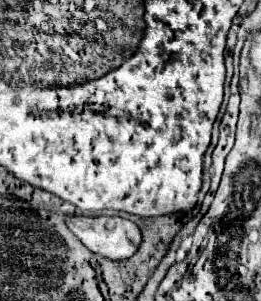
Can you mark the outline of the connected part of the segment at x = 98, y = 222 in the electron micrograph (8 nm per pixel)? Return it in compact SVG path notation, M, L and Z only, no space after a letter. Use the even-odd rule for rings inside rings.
M66 216L66 226L76 234L76 238L82 244L86 244L88 250L110 260L130 258L132 254L136 254L142 242L140 228L132 220L120 218L120 216Z

